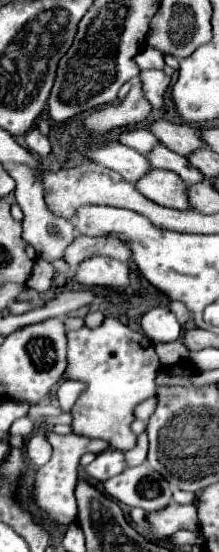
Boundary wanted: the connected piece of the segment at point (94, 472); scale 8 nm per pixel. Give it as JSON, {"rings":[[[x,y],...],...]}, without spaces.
{"rings":[[[105,450],[101,454],[95,456],[95,460],[85,468],[87,476],[97,480],[97,482],[105,482],[117,474],[121,474],[125,468],[125,460],[123,454],[119,450]]]}

